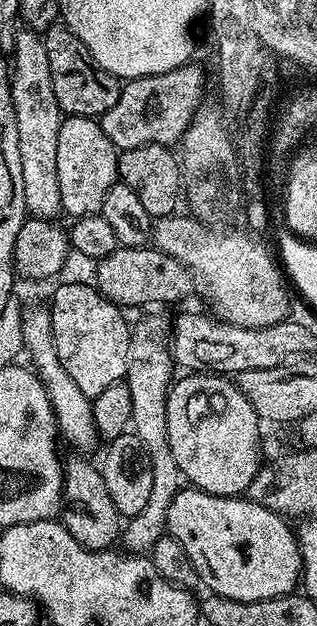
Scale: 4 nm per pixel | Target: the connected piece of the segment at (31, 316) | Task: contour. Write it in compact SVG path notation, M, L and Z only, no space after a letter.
M32 306L23 313L22 338L24 339L23 351L32 359L31 367L36 377L42 382L52 403L59 435L63 441L65 438L72 447L80 451L77 453L88 454L88 451L98 444L92 401L89 396L82 394L82 390L74 383L74 378L66 374L66 366L62 366L58 358L58 346L54 346L54 334L52 333L52 314L47 307Z

